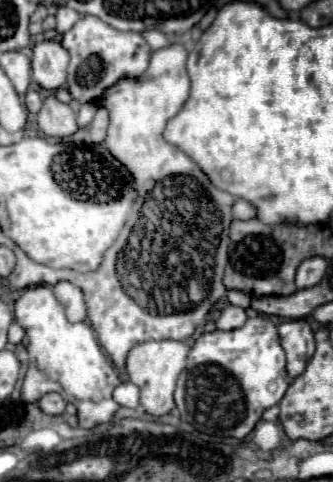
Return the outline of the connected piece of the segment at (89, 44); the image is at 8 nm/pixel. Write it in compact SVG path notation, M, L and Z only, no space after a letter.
M81 17L61 39L61 45L69 51L69 69L67 69L67 89L75 101L91 103L99 101L103 93L117 83L117 79L137 79L143 75L149 65L151 49L145 43L145 37L139 33L125 33L109 27L97 17Z

